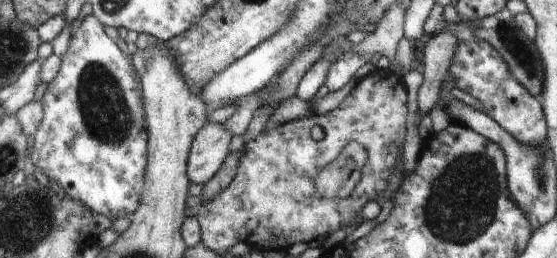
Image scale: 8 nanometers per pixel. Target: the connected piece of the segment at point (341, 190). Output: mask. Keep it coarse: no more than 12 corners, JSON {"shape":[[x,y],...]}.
{"shape":[[348,144],[316,179],[327,198],[347,198],[367,149]]}

